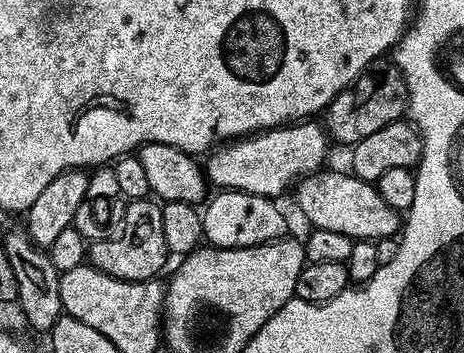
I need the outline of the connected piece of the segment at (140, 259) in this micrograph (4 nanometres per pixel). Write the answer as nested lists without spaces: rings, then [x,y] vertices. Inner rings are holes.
[[[152,199],[130,200],[124,205],[125,217],[121,220],[118,236],[102,235],[87,248],[87,260],[94,268],[120,280],[151,280],[160,277],[167,253],[163,242],[163,214],[161,204]]]

